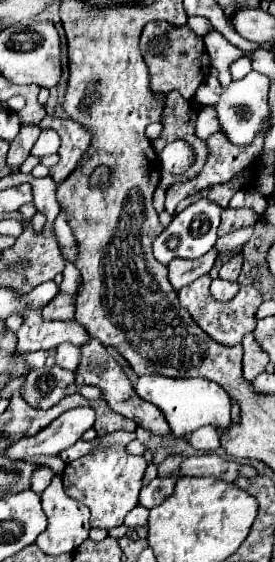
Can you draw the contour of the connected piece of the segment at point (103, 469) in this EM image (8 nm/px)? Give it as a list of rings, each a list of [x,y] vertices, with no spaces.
[[[123,445],[97,447],[89,455],[71,461],[63,471],[63,487],[71,499],[85,503],[91,509],[91,527],[113,529],[125,521],[125,515],[137,505],[141,481],[147,463],[143,457],[129,455]]]

